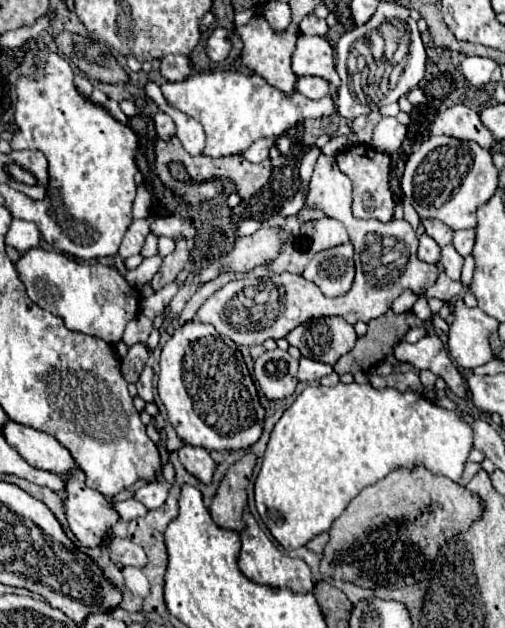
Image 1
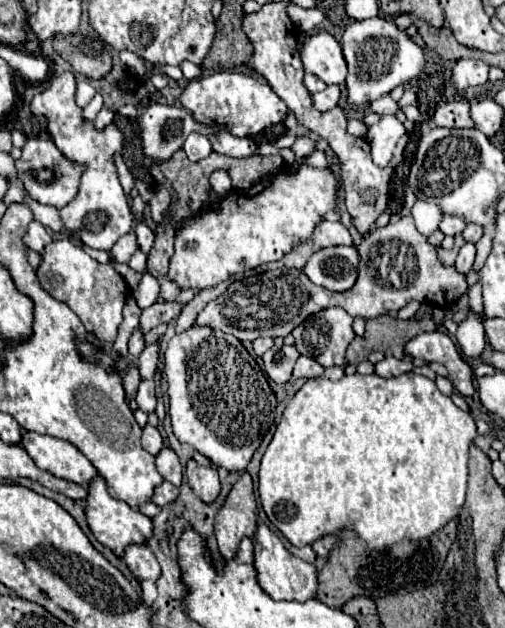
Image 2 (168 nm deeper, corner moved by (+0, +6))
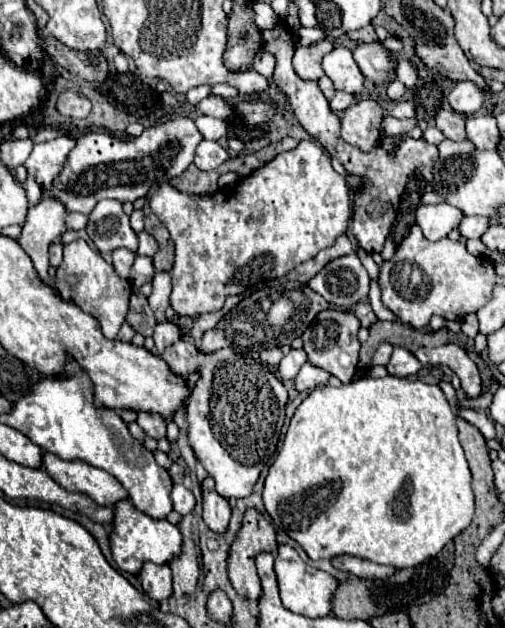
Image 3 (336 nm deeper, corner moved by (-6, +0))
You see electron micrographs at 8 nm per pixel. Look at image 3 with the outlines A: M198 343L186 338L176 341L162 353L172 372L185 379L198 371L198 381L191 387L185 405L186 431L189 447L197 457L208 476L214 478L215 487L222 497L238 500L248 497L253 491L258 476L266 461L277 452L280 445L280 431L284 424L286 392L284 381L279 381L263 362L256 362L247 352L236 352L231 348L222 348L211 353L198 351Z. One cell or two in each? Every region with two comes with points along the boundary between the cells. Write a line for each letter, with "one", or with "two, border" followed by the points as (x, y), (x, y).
A: one

